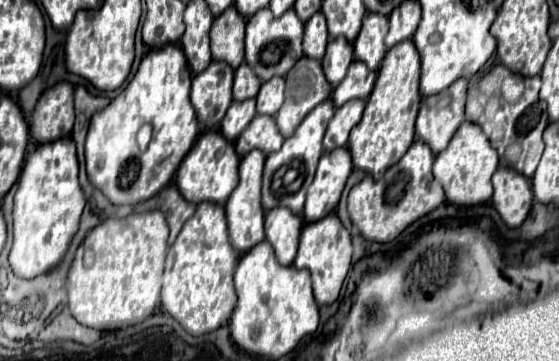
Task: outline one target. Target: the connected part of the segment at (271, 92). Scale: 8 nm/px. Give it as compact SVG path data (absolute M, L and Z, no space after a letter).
M271 77L269 81L265 81L257 93L257 113L275 115L283 103L283 91L285 91L283 77Z

